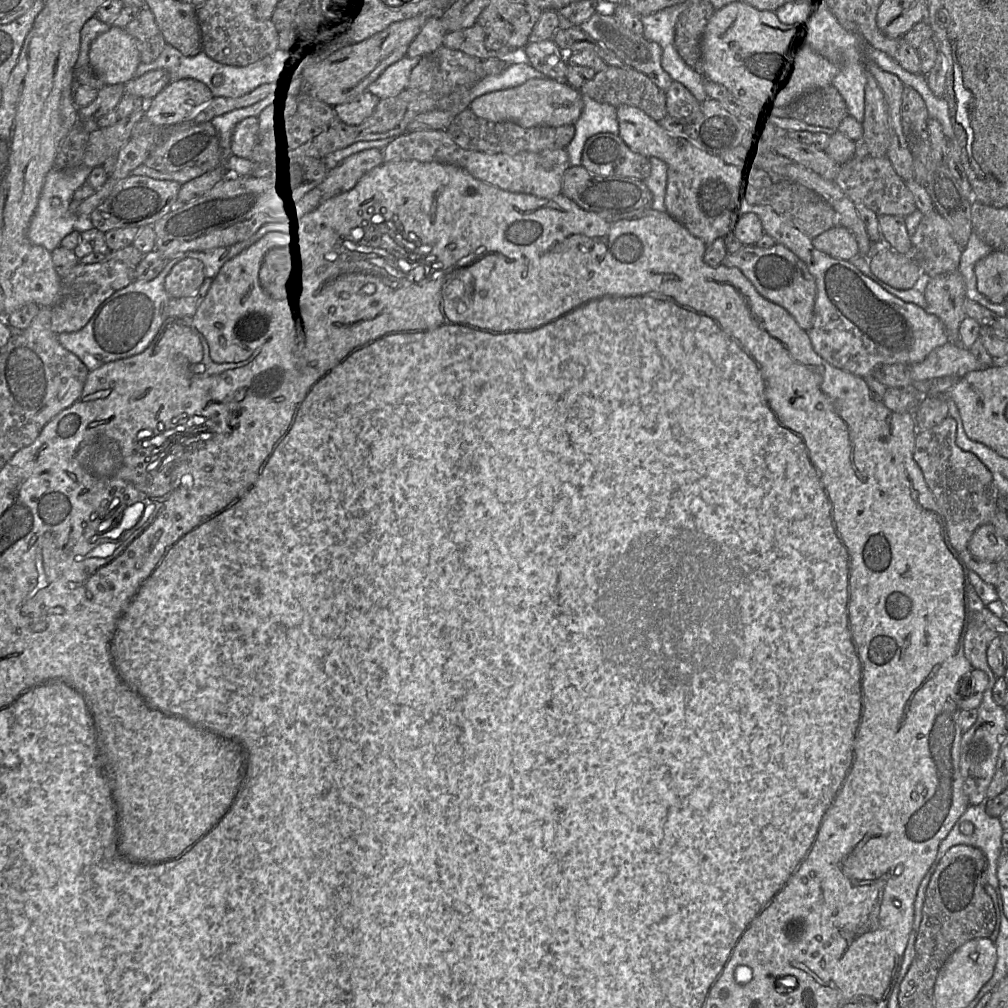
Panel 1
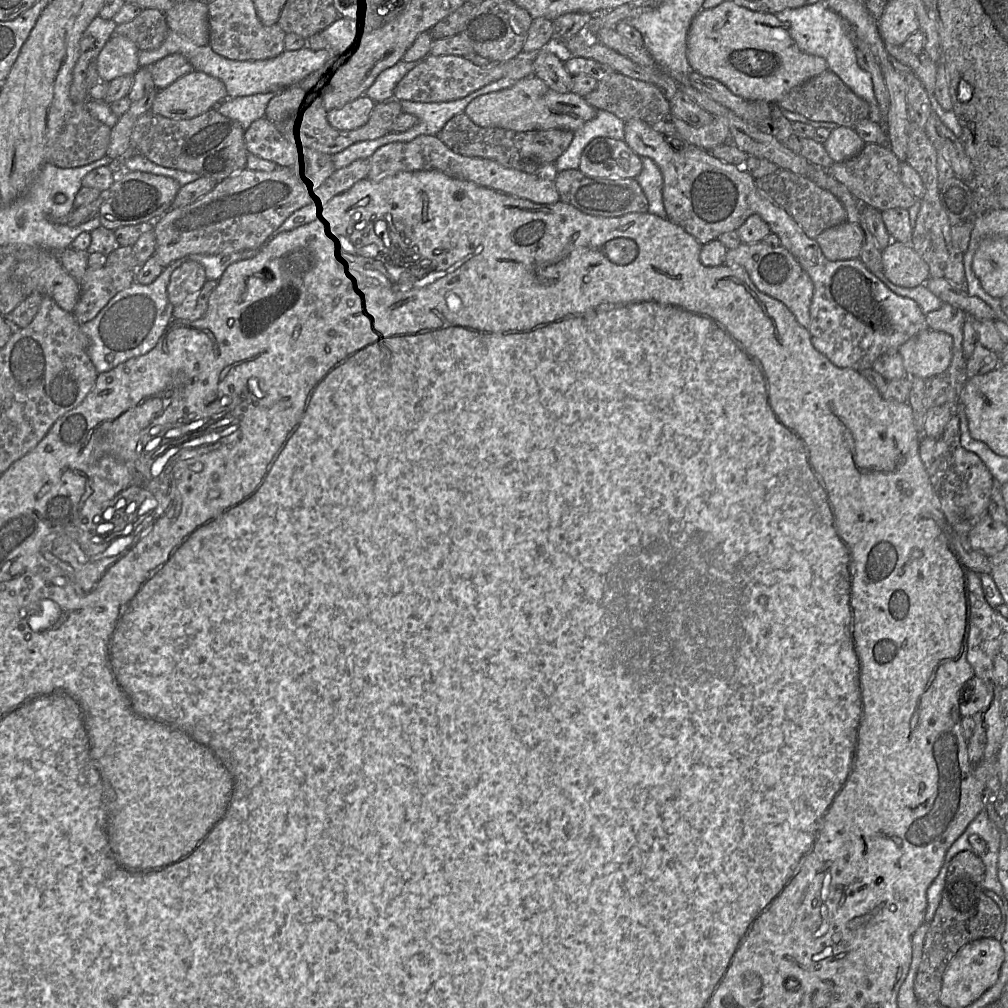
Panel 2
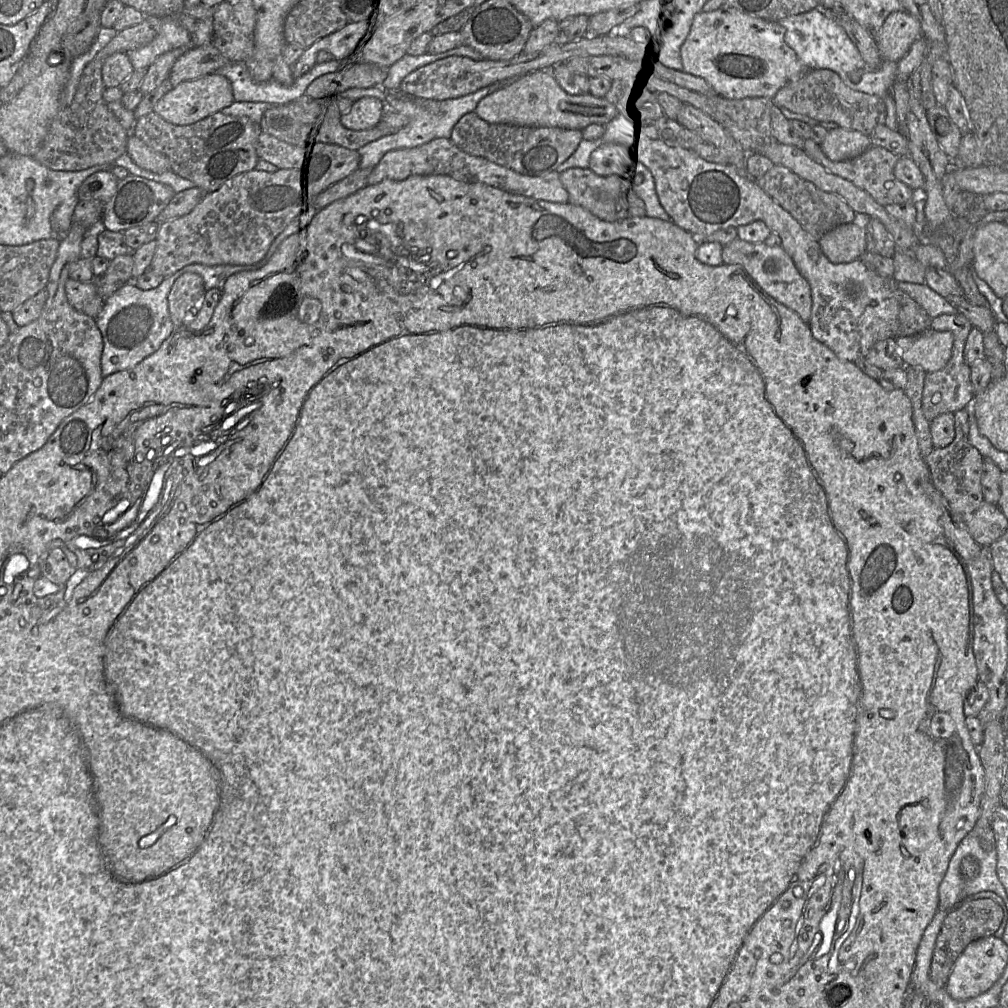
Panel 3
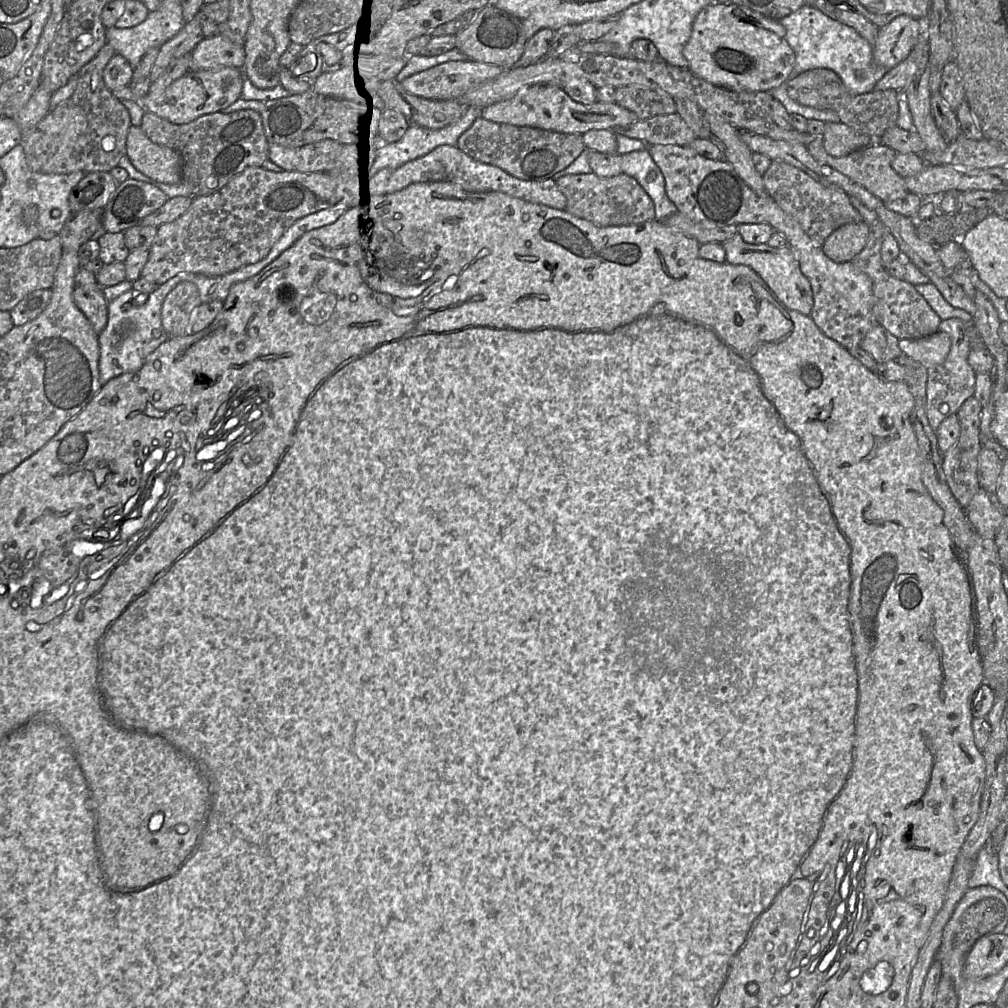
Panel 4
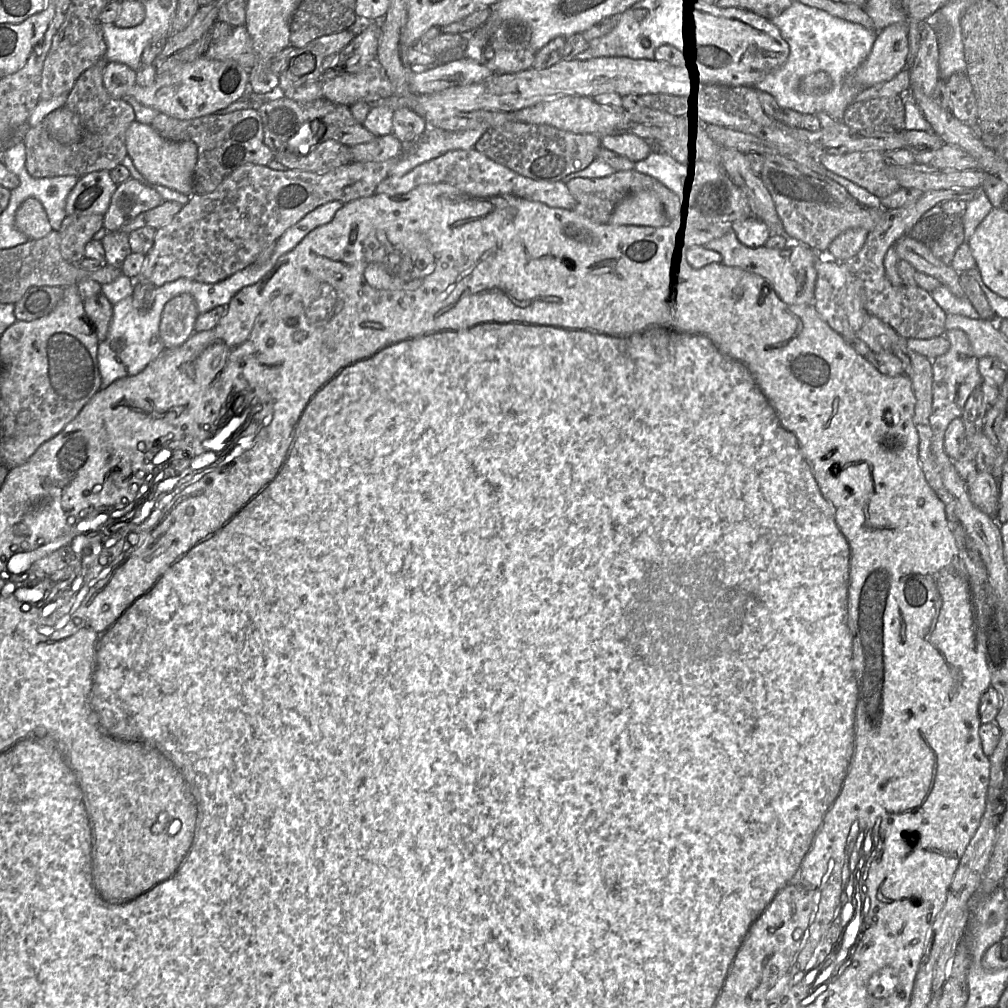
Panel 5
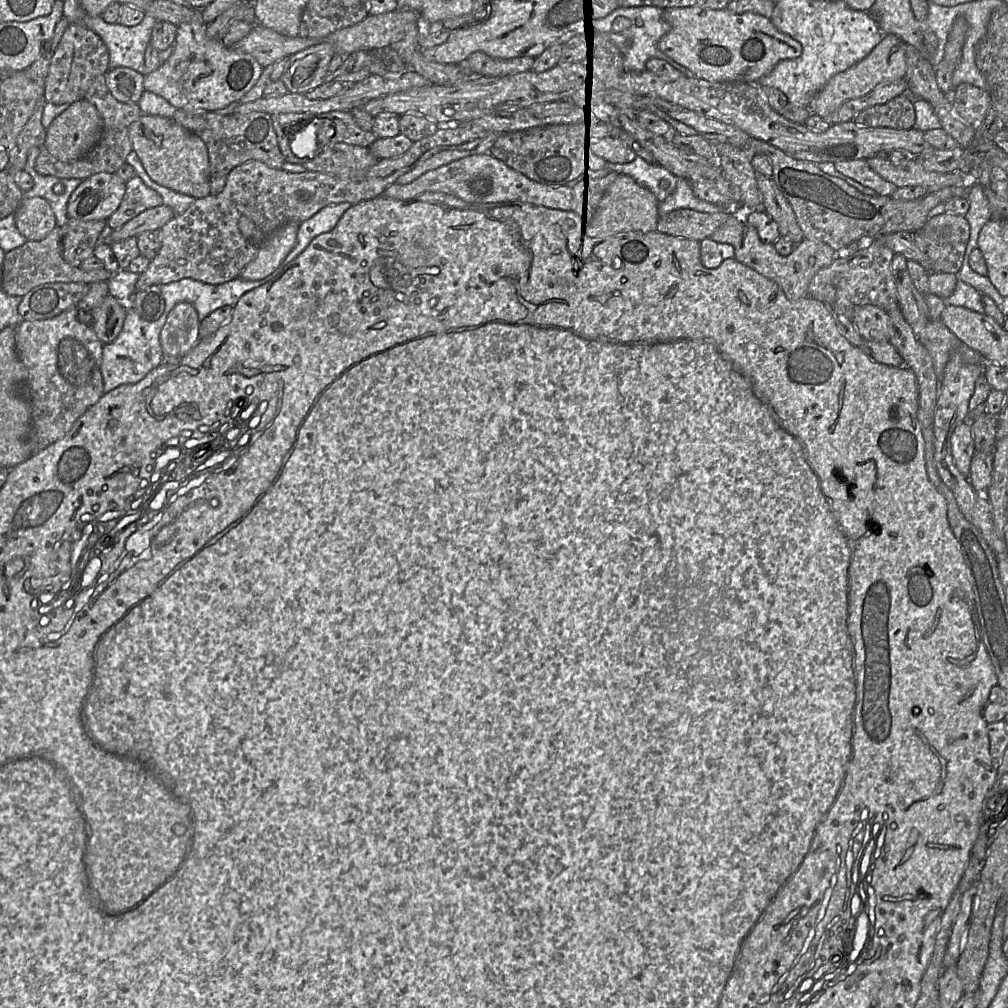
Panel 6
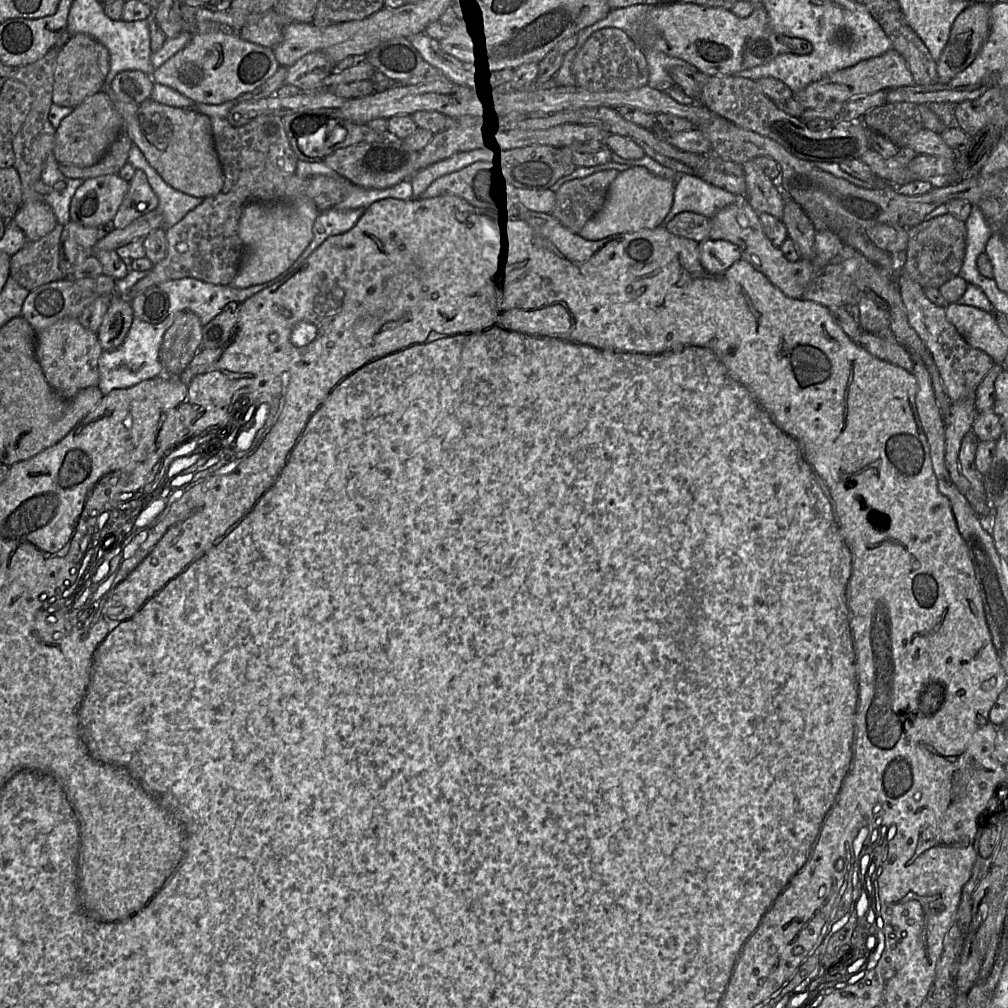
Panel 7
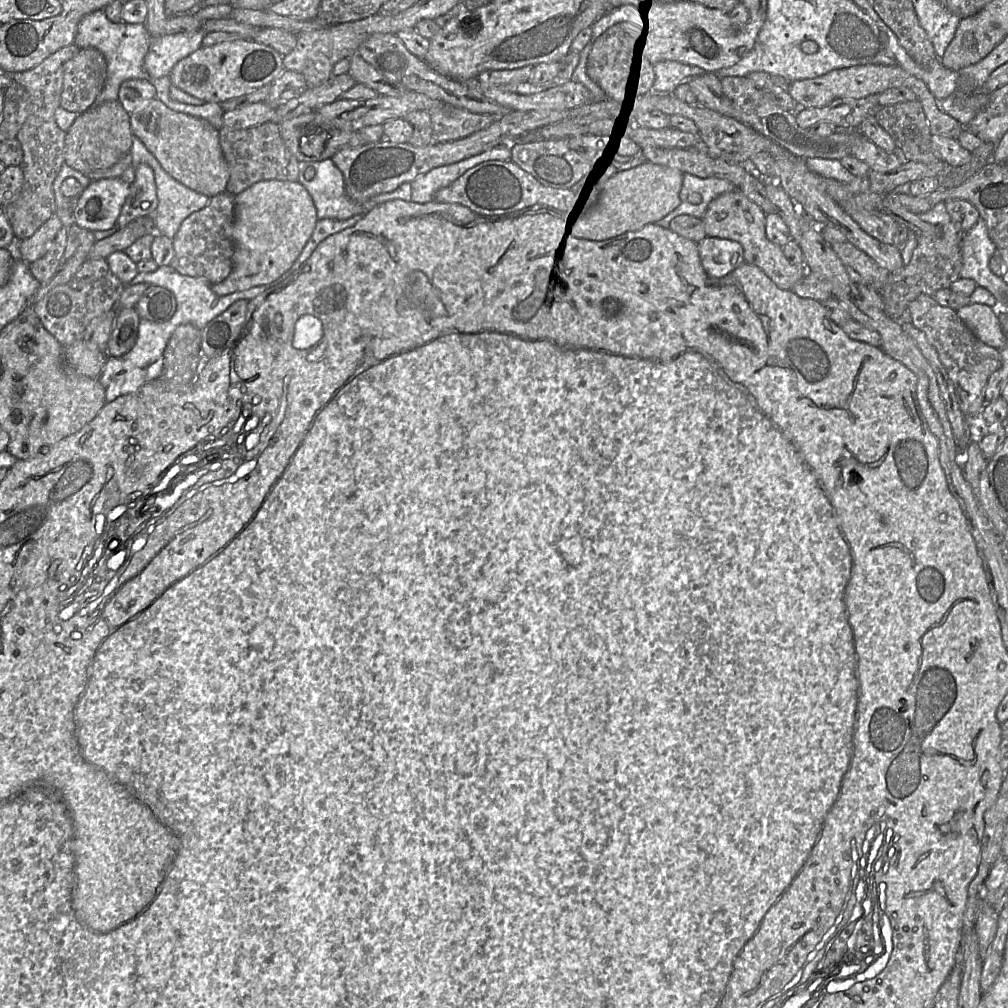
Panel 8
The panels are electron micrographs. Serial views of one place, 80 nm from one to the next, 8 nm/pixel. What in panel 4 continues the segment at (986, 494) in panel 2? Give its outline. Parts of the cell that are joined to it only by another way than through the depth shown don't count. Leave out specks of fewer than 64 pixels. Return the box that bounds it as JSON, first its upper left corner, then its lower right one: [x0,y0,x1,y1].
[942,397,983,508]

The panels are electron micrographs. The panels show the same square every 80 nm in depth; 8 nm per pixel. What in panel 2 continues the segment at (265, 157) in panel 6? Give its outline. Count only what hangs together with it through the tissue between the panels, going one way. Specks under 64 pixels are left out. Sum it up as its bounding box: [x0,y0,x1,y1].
[131,108,249,183]

